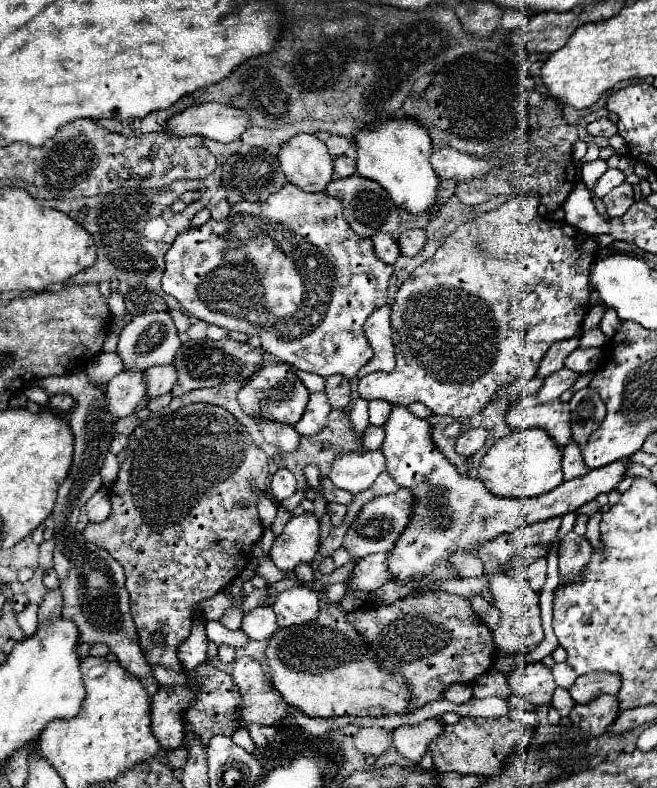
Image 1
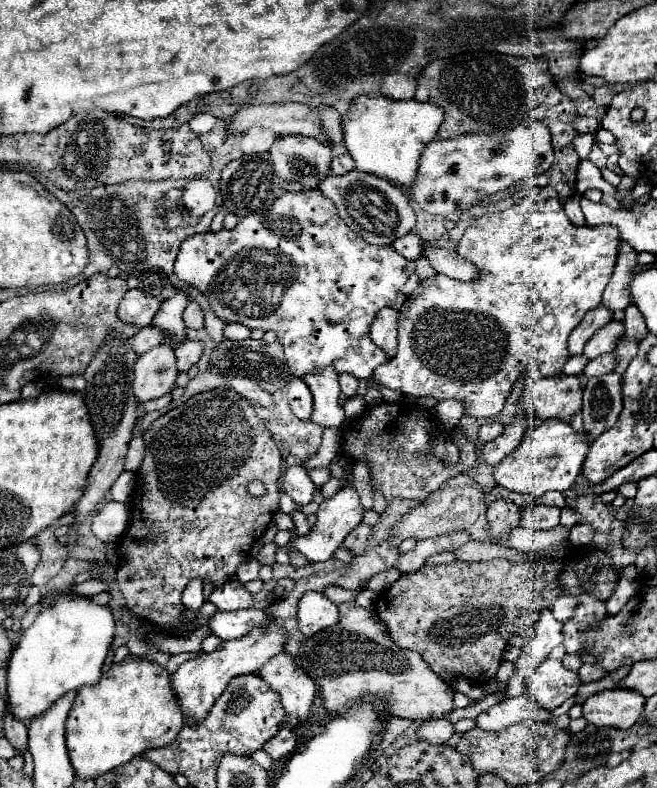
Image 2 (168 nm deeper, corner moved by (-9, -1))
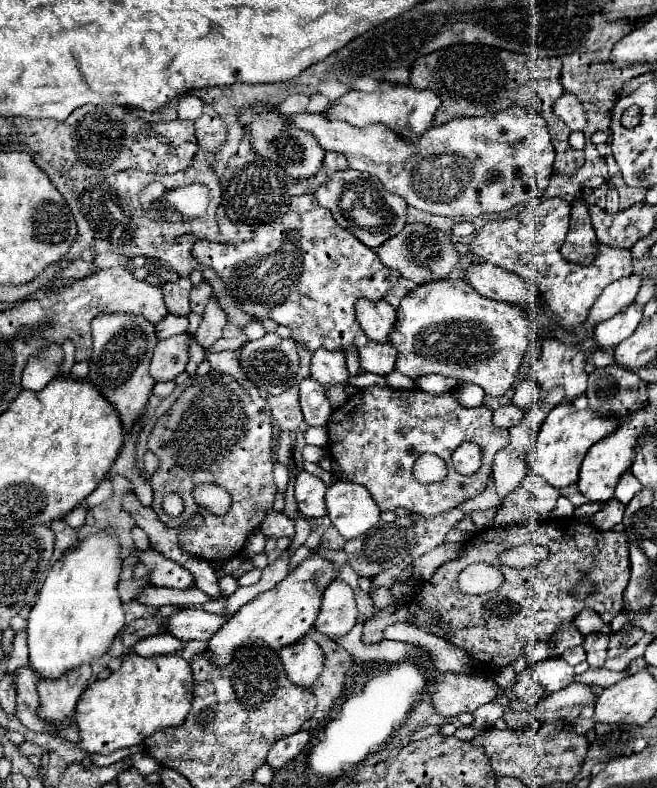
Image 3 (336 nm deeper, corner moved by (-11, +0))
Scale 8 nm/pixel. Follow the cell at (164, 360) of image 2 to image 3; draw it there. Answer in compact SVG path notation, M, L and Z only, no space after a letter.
M179 334L155 346L151 366L149 366L149 374L153 376L155 382L171 382L181 372L185 372L189 360L187 338L189 334Z

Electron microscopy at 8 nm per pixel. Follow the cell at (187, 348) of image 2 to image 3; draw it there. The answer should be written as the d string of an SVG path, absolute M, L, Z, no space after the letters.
M215 298L209 300L207 308L205 308L205 314L203 314L203 320L201 320L201 326L195 334L195 340L201 348L209 348L215 340L221 338L223 334L223 326L227 324L227 316L223 314L223 310L217 306Z

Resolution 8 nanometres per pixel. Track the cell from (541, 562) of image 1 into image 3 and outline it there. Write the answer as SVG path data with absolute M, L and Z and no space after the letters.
M581 610L581 612L573 618L573 624L577 626L577 630L579 630L583 636L587 636L589 632L595 632L595 630L597 630L597 632L611 632L609 624L601 622L599 614L593 612L593 610Z

